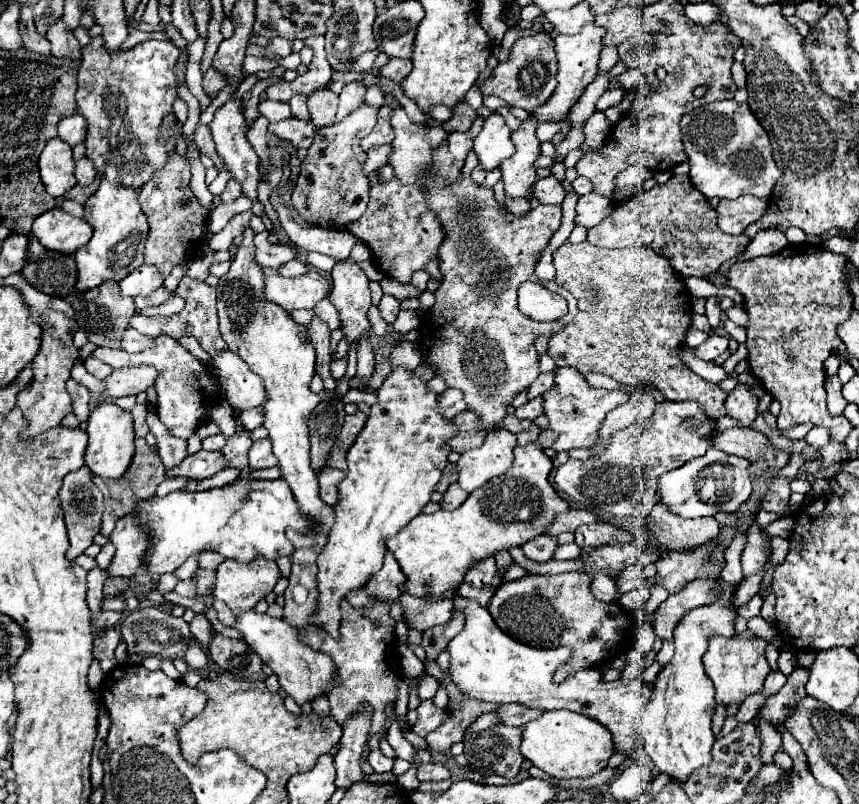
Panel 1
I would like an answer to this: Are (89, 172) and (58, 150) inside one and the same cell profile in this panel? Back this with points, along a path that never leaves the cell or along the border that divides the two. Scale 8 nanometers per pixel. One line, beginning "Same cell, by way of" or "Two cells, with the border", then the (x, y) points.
Two cells, with the border (76, 162), (75, 177), (77, 178), (78, 184)

